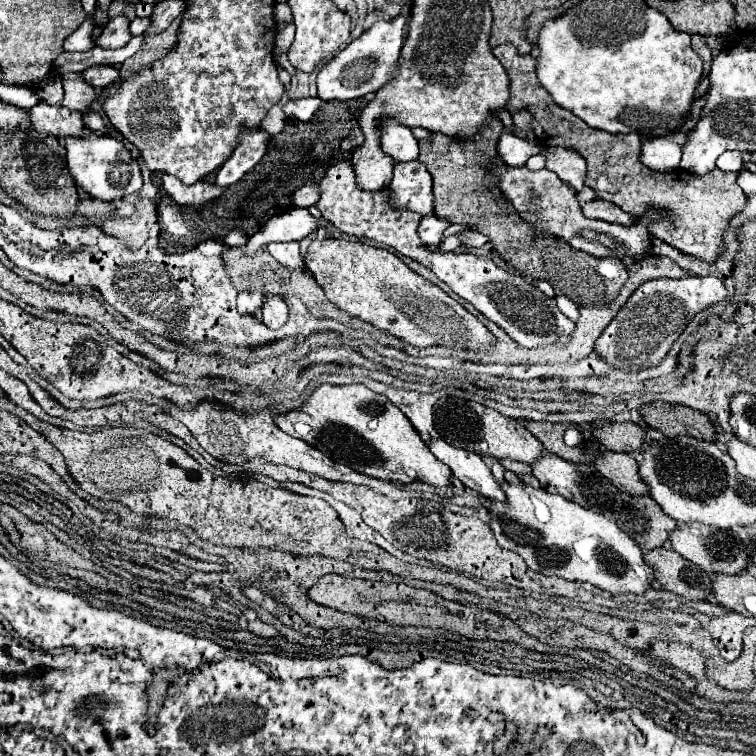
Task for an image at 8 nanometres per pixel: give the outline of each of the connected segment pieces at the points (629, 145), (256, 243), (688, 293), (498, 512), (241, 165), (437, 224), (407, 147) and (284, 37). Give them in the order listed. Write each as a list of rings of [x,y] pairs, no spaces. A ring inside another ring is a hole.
[[[502,44],[492,48],[494,56],[502,62],[510,76],[510,102],[508,110],[514,114],[522,108],[534,114],[534,132],[544,146],[566,146],[578,150],[588,162],[588,186],[596,190],[596,196],[618,204],[630,216],[640,216],[648,206],[660,206],[672,214],[666,224],[652,224],[652,234],[672,248],[682,250],[714,264],[724,252],[724,232],[730,228],[730,220],[744,210],[746,194],[738,186],[736,172],[722,172],[714,168],[712,172],[700,176],[684,170],[674,172],[654,172],[640,160],[641,139],[638,134],[610,134],[604,130],[592,130],[578,116],[558,106],[552,96],[538,86],[534,56],[520,56],[512,44]]]
[[[294,208],[284,214],[272,216],[254,236],[248,238],[240,250],[246,256],[254,256],[260,248],[268,246],[270,242],[290,242],[290,240],[302,240],[310,232],[320,230],[320,228],[330,228],[330,222],[322,218],[314,218],[308,208]]]
[[[688,276],[680,280],[658,278],[644,282],[608,324],[606,332],[596,340],[596,354],[616,370],[638,372],[658,366],[670,352],[672,344],[684,332],[688,322],[702,310],[726,300],[728,290],[716,276]]]
[[[506,484],[502,488],[508,502],[492,502],[488,522],[498,544],[520,554],[532,570],[546,576],[590,582],[610,594],[644,594],[654,586],[656,576],[652,566],[644,562],[642,548],[614,520],[542,488],[534,490],[528,484]]]
[[[262,126],[240,128],[238,146],[234,148],[228,162],[220,168],[220,172],[216,176],[216,184],[230,186],[230,184],[238,182],[246,172],[250,172],[266,154],[268,140],[270,140],[270,134]]]
[[[424,216],[422,220],[420,220],[420,226],[418,226],[418,236],[420,236],[420,240],[422,240],[422,244],[426,246],[426,248],[430,248],[430,250],[434,250],[440,242],[442,242],[442,232],[444,232],[444,228],[446,226],[450,226],[448,222],[444,222],[444,220],[440,220],[438,216]]]
[[[394,120],[384,122],[382,150],[388,156],[392,156],[396,162],[412,162],[412,160],[418,160],[418,154],[420,154],[418,140],[414,138],[412,130],[402,124],[396,124]]]
[[[290,22],[290,24],[286,24],[282,30],[278,30],[274,52],[276,52],[276,54],[288,52],[288,48],[290,48],[290,44],[292,44],[292,42],[294,42],[294,24]]]

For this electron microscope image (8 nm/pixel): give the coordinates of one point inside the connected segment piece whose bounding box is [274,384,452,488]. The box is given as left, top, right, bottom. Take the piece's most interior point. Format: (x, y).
(356, 427)

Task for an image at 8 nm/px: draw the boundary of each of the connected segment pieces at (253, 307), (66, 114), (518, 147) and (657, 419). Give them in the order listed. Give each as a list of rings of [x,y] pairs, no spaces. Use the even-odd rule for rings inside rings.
[[[240,292],[238,294],[238,312],[242,316],[258,316],[262,310],[264,296],[258,292]]]
[[[40,100],[34,108],[28,110],[30,126],[38,134],[54,136],[56,140],[66,140],[68,136],[84,136],[84,120],[80,112],[70,112],[64,106],[52,106]]]
[[[502,132],[498,140],[498,154],[504,156],[504,162],[510,166],[526,164],[526,160],[540,152],[540,144],[536,140],[518,138],[510,132]]]
[[[650,404],[640,408],[640,414],[644,416],[644,422],[662,432],[664,436],[676,438],[676,436],[694,436],[706,442],[714,442],[714,426],[708,420],[708,416],[704,416],[702,412],[696,412],[692,408],[686,406],[670,406],[670,404]]]

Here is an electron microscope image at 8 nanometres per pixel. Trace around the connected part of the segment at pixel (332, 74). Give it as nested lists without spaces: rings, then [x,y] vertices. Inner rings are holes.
[[[396,16],[388,22],[376,22],[360,38],[352,40],[344,50],[338,52],[320,72],[318,72],[318,96],[322,100],[354,100],[370,92],[376,92],[384,84],[392,82],[398,70],[398,56],[404,42],[408,18]]]

